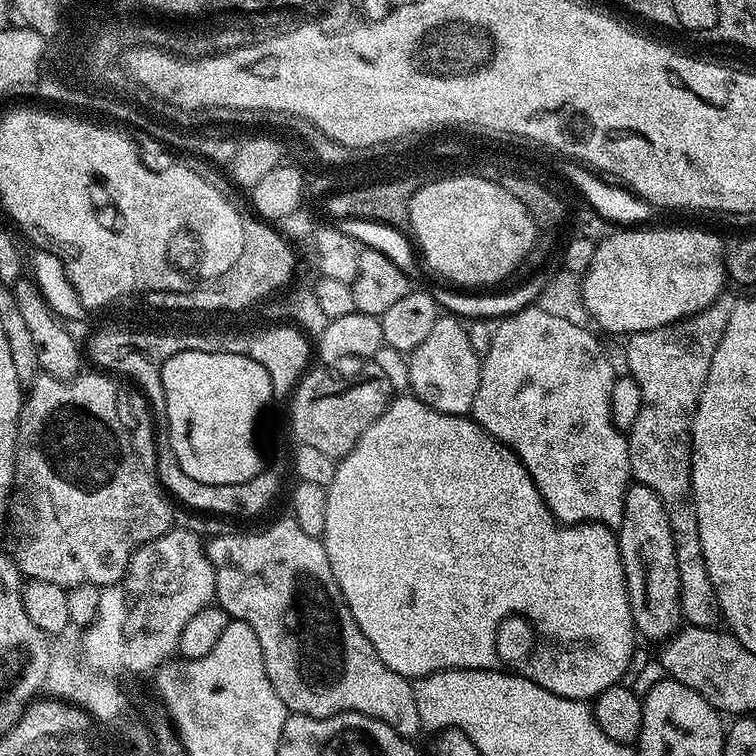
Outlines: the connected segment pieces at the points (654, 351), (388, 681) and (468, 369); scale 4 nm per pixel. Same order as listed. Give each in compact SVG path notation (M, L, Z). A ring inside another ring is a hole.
M731 290L721 292L718 298L714 298L714 302L710 302L710 306L706 306L706 310L702 310L693 316L687 316L685 320L679 320L673 324L667 324L661 328L654 330L646 330L645 332L634 332L627 337L628 345L624 348L624 356L628 359L627 375L633 376L638 382L638 390L642 390L642 410L638 410L638 418L634 418L634 426L627 429L628 449L630 450L630 466L632 467L633 481L642 486L650 486L650 490L654 490L654 494L658 494L658 498L662 498L662 506L666 506L666 514L670 518L670 530L674 534L674 546L676 547L676 557L678 558L678 578L680 579L680 610L683 619L687 621L693 628L710 628L713 627L721 619L720 604L716 601L716 591L710 582L710 574L706 570L706 558L702 550L702 542L698 538L698 518L696 511L692 505L692 415L696 413L696 403L702 394L702 386L706 382L706 374L710 374L710 362L714 362L714 350L718 350L718 342L722 342L722 334L726 334L726 322L730 322L730 314L734 314L734 306L736 305L738 296Z
M291 518L280 520L261 532L239 532L211 537L206 544L212 563L215 603L234 620L246 622L258 634L266 678L274 686L274 694L282 698L289 713L310 718L326 718L343 712L366 714L378 718L398 734L416 738L422 732L418 702L414 702L413 681L398 674L378 658L378 650L370 646L370 638L362 634L350 606L334 582L330 558L323 539L305 534L302 526Z
M452 314L437 315L434 326L430 329L430 335L417 346L408 356L408 369L410 380L408 388L411 395L418 397L423 404L438 410L442 414L454 414L455 416L468 416L472 411L474 394L478 394L478 378L480 377L481 353L476 352L468 332L464 329L465 321Z

